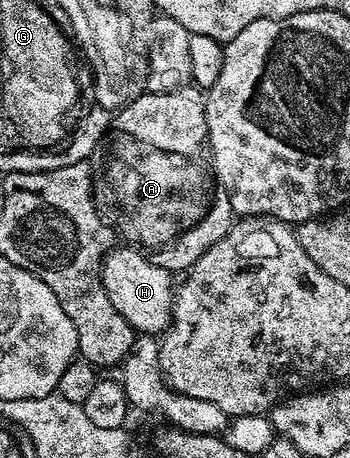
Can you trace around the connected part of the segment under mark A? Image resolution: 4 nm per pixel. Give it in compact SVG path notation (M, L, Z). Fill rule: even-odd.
M121 132L112 134L100 150L102 167L92 174L94 206L107 227L117 237L127 238L127 243L138 248L167 246L206 214L212 197L211 179L208 174L206 179L195 159L144 146Z

